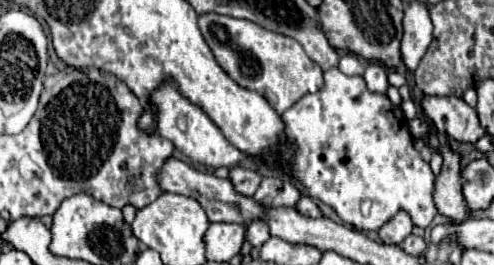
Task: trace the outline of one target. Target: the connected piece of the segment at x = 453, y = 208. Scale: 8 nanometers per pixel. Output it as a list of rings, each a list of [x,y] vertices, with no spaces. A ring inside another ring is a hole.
[[[439,148],[443,156],[443,168],[435,182],[435,206],[443,216],[449,216],[453,222],[463,222],[467,214],[467,204],[459,192],[459,168],[461,156],[449,148]]]

